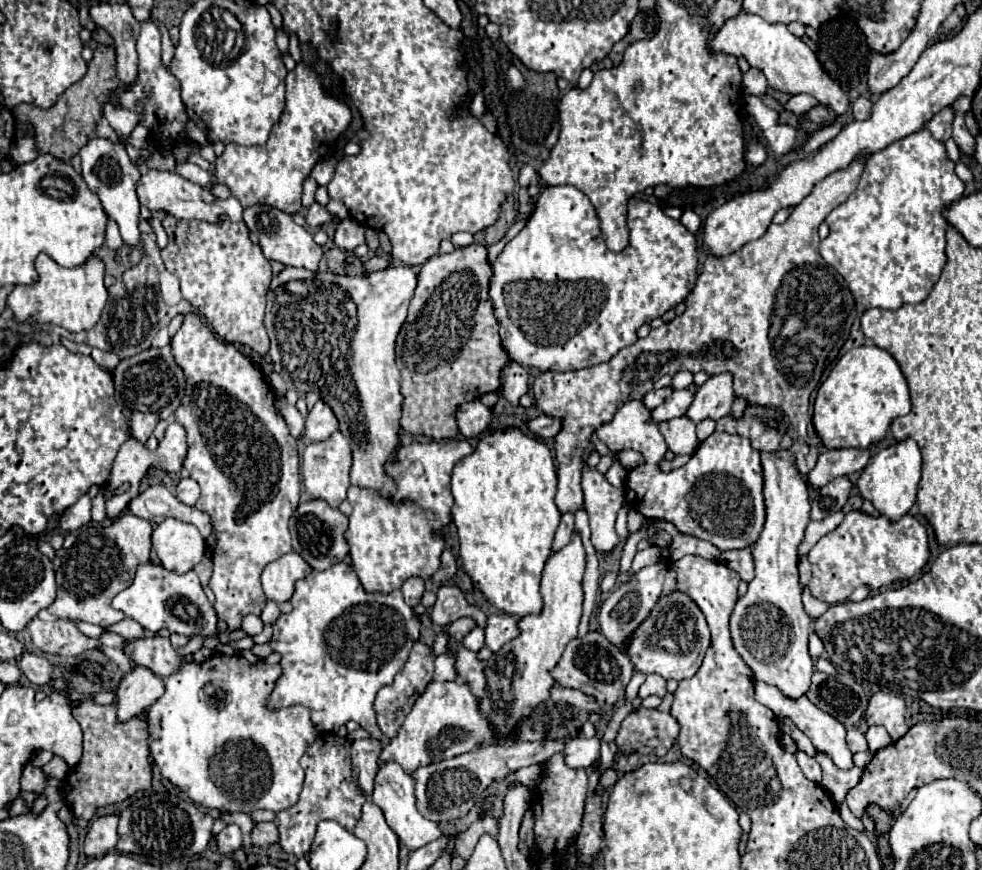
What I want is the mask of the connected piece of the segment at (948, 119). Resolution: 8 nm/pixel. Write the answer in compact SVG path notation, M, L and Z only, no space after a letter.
M943 108L925 124L925 128L929 128L935 140L945 142L951 138L951 122L953 122L953 112L949 112L949 108Z

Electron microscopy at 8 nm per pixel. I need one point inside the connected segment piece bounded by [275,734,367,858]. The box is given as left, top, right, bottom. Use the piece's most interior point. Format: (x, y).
(328, 793)

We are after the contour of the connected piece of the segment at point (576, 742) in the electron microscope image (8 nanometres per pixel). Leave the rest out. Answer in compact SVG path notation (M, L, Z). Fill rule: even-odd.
M589 712L589 722L595 724L597 736L593 738L578 736L565 746L563 750L565 752L565 762L571 768L588 768L593 760L598 759L600 754L599 728L601 728L599 720L601 718L597 716L597 712ZM583 740L585 740L585 744L583 744Z

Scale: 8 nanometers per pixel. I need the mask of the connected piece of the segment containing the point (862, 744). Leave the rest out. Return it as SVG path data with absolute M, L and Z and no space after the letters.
M849 728L847 730L847 746L851 752L863 752L867 750L867 740L863 736L863 732L859 732L857 728Z

